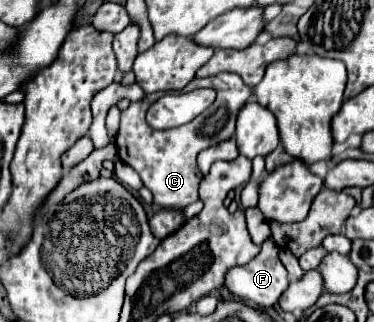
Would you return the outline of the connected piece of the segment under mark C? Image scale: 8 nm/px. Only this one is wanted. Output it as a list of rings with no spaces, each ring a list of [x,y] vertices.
[[[217,73],[213,77],[205,79],[193,79],[189,85],[183,87],[183,91],[193,91],[199,87],[211,87],[217,91],[217,99],[211,107],[205,109],[199,117],[195,117],[191,123],[181,125],[177,129],[167,129],[167,131],[153,131],[149,129],[145,121],[145,111],[159,99],[163,97],[161,93],[151,93],[145,95],[141,101],[131,103],[125,111],[121,111],[121,127],[115,139],[117,155],[123,163],[131,165],[143,185],[153,193],[153,203],[163,207],[163,209],[185,209],[189,203],[197,201],[197,187],[203,179],[199,167],[197,167],[197,155],[211,147],[215,139],[229,139],[235,133],[235,121],[241,105],[245,105],[251,97],[251,87],[247,87],[239,75],[235,73]]]

